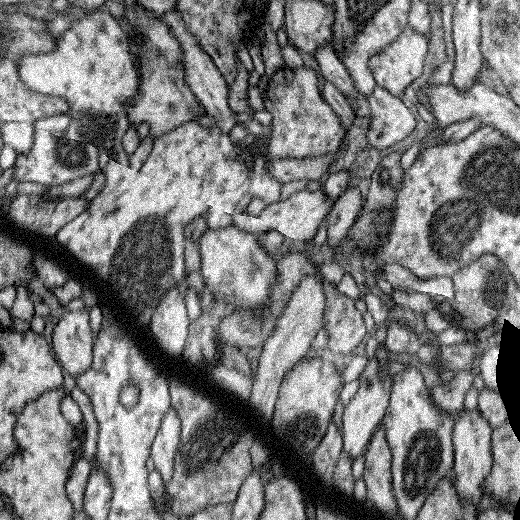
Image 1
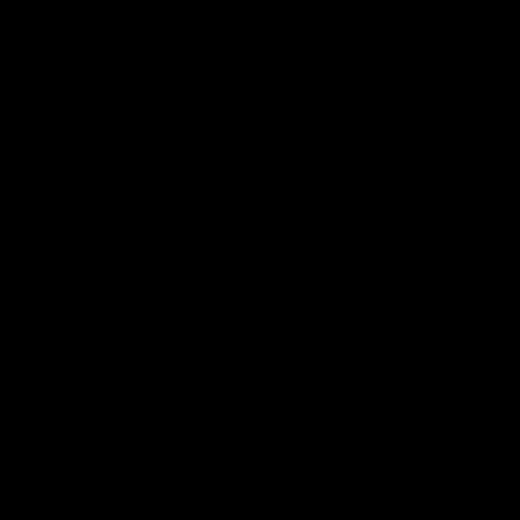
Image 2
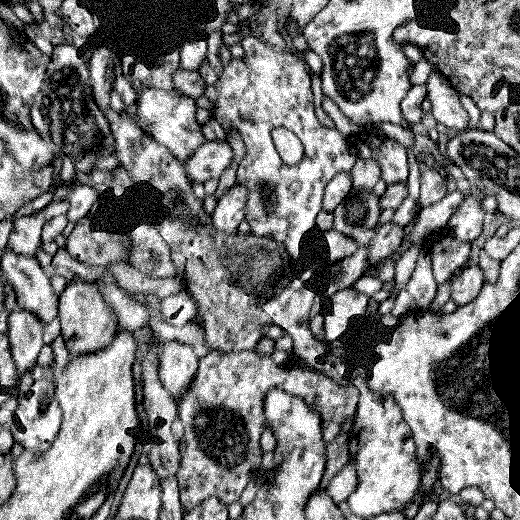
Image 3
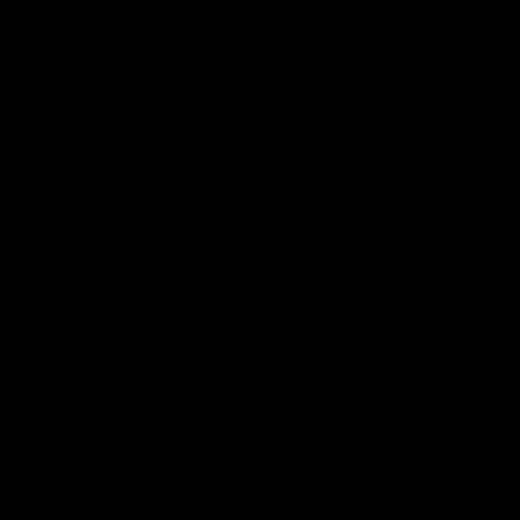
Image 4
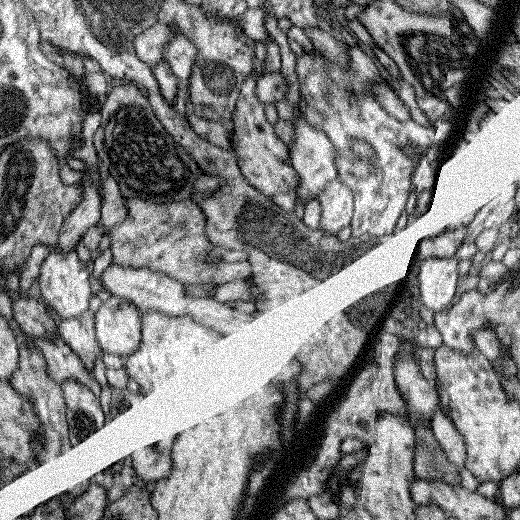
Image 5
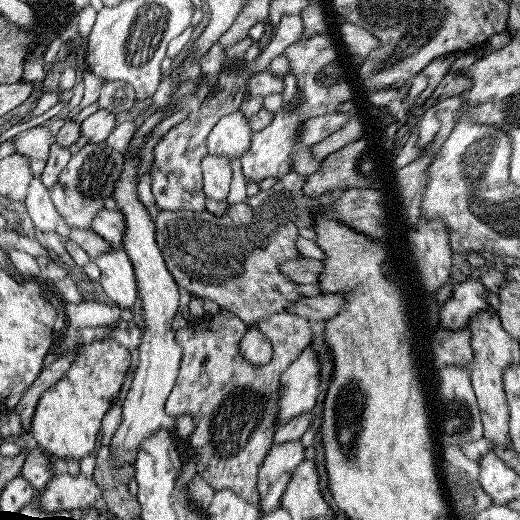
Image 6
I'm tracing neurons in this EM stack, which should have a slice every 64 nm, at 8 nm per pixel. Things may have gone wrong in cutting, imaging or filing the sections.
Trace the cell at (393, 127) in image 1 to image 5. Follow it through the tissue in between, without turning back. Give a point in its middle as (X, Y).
(151, 45)

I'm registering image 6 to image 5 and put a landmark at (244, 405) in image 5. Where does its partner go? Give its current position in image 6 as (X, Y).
(379, 337)

